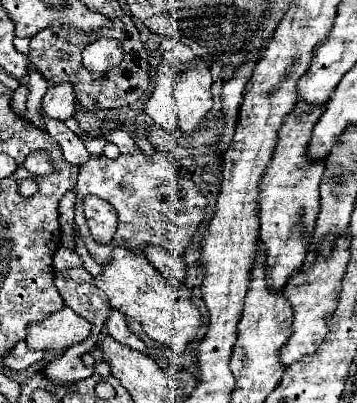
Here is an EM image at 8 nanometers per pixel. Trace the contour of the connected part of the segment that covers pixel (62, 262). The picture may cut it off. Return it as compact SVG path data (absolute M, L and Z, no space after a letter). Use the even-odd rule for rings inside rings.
M59 246L59 250L53 256L53 268L79 268L83 266L83 260L75 250L67 250L65 246Z

